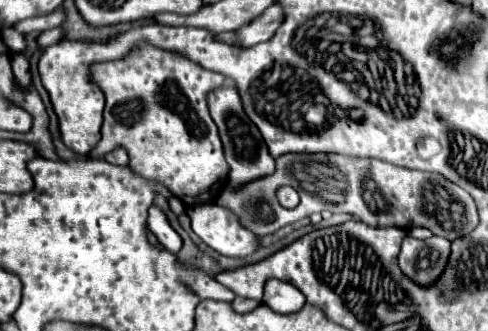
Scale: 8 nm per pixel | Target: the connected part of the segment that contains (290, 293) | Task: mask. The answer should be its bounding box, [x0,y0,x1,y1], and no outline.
[262,279,306,315]

